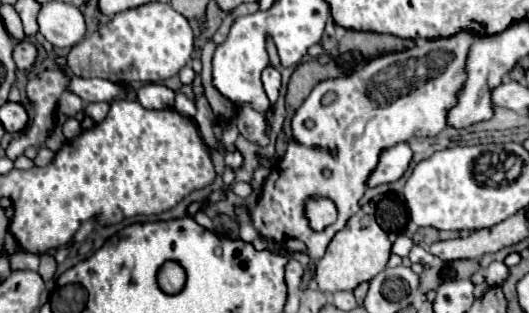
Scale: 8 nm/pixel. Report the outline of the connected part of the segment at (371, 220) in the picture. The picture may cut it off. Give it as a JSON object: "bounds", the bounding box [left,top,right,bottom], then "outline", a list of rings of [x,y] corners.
{"bounds":[315,209,403,293],"outline":[[[375,209],[369,213],[369,217],[353,215],[347,221],[347,225],[333,237],[333,241],[327,247],[327,253],[317,263],[315,281],[319,283],[319,289],[327,293],[353,291],[359,283],[373,279],[379,271],[385,269],[391,255],[391,245],[399,233],[403,233],[403,227],[397,229],[395,225],[391,225],[391,229],[385,231],[375,219]]]}

